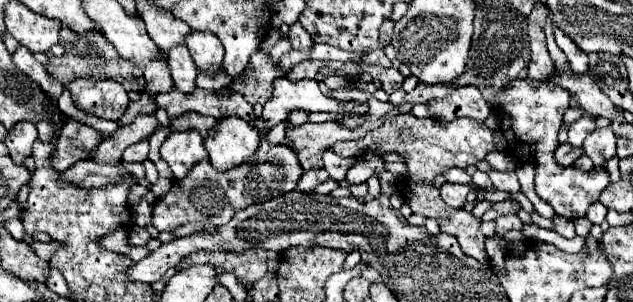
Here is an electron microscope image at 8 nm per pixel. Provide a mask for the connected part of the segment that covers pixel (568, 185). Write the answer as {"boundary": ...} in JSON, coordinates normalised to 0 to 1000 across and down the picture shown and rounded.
{"boundary":[[[812,268],[784,334],[790,374],[790,427],[815,520],[825,517],[826,536],[847,553],[847,639],[872,679],[878,712],[894,725],[926,719],[929,685],[945,659],[948,632],[961,619],[964,586],[951,553],[938,553],[932,573],[916,560],[888,553],[875,540],[875,507],[883,487],[882,444],[889,411],[891,374],[900,341],[900,308],[878,275],[853,268]]]}

